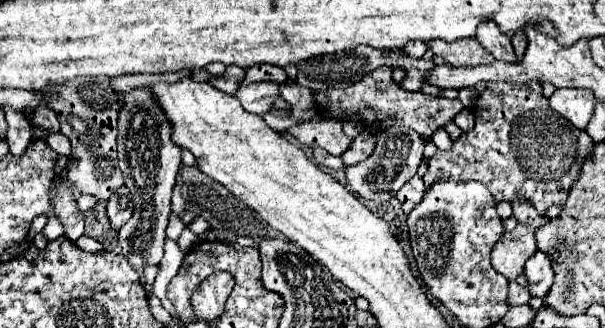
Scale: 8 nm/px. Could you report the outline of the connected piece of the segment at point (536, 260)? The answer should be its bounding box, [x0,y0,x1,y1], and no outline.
[525,251,555,297]

